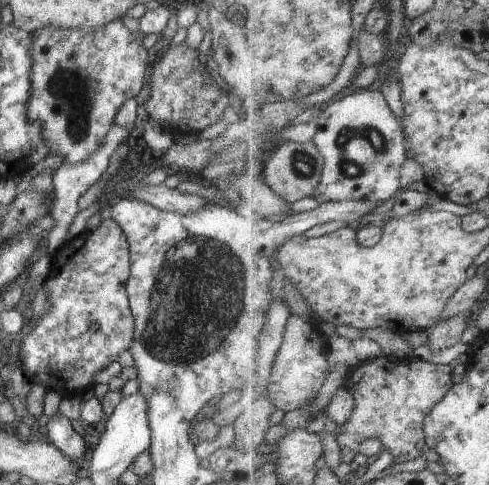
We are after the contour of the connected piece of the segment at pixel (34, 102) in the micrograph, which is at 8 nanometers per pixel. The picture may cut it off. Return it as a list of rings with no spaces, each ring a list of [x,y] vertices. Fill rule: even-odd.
[[[120,18],[94,28],[56,28],[43,26],[30,32],[29,93],[27,117],[40,123],[42,141],[51,155],[62,155],[63,162],[87,161],[104,140],[123,101],[139,93],[149,70],[152,53],[141,46],[144,33],[130,33]]]

